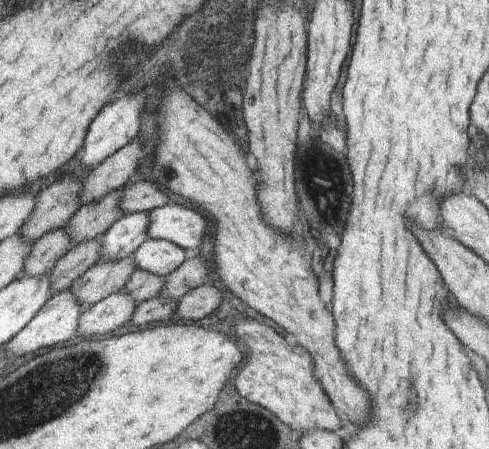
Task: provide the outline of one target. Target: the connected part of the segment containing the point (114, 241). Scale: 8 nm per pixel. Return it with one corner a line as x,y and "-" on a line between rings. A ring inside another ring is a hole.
148,212
129,213
119,219
104,236
105,259
122,259
133,255
150,238
150,214

